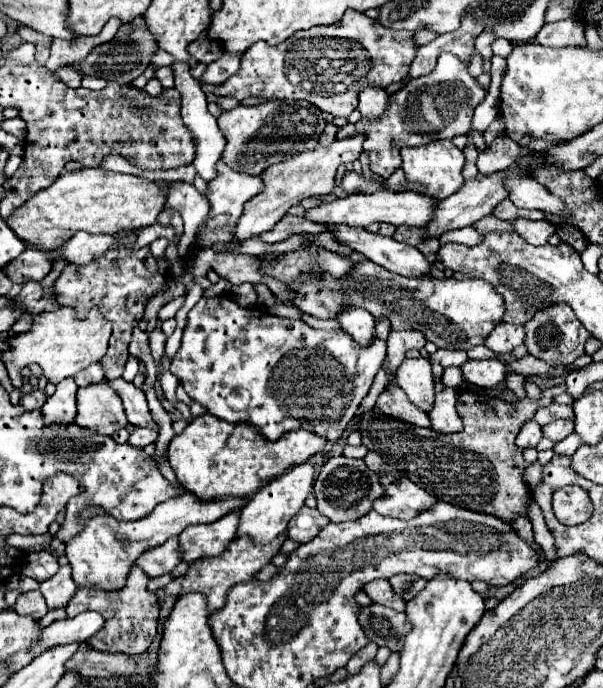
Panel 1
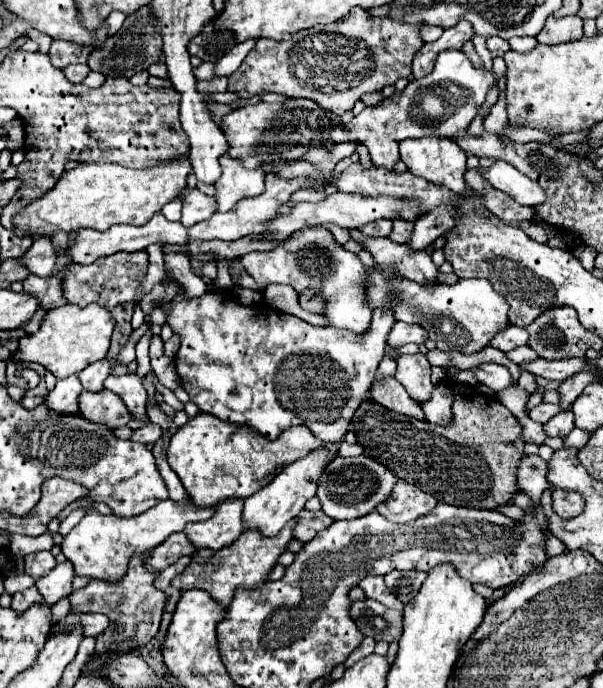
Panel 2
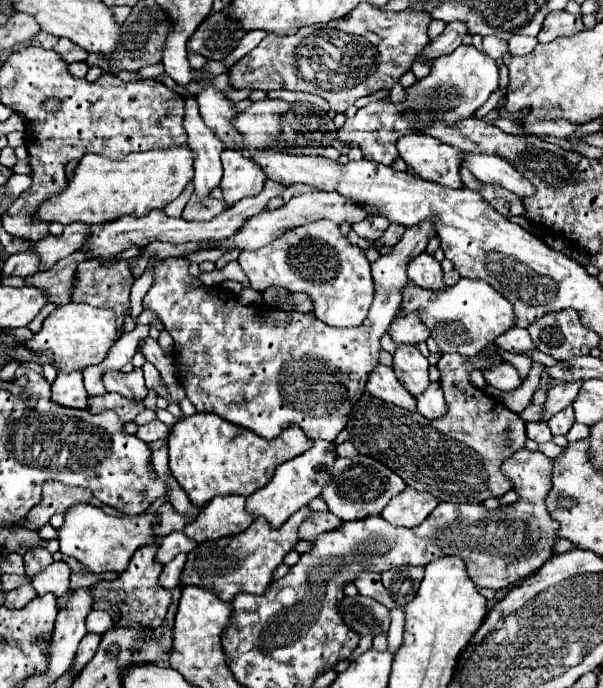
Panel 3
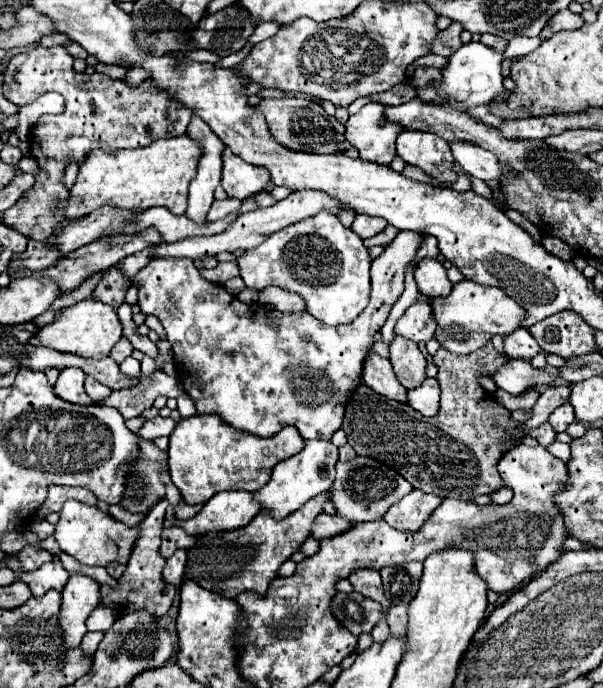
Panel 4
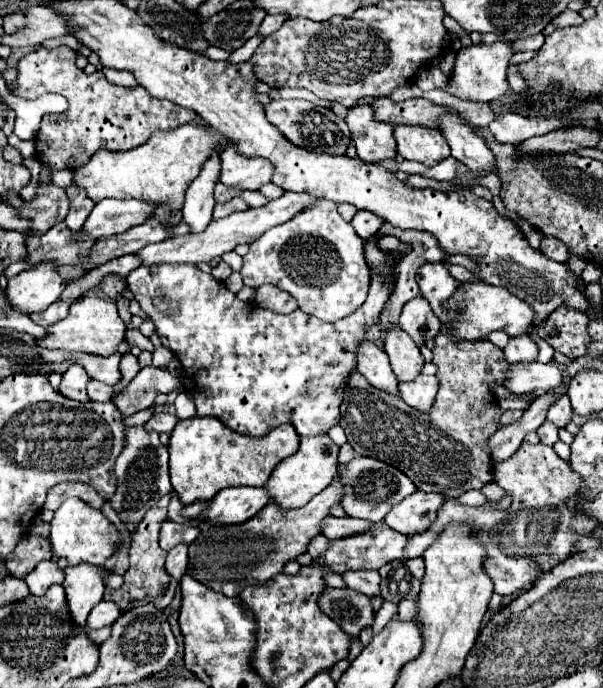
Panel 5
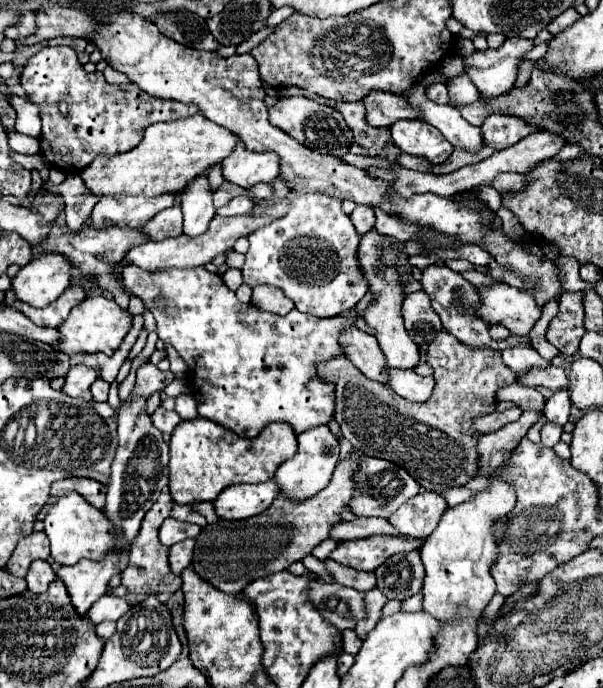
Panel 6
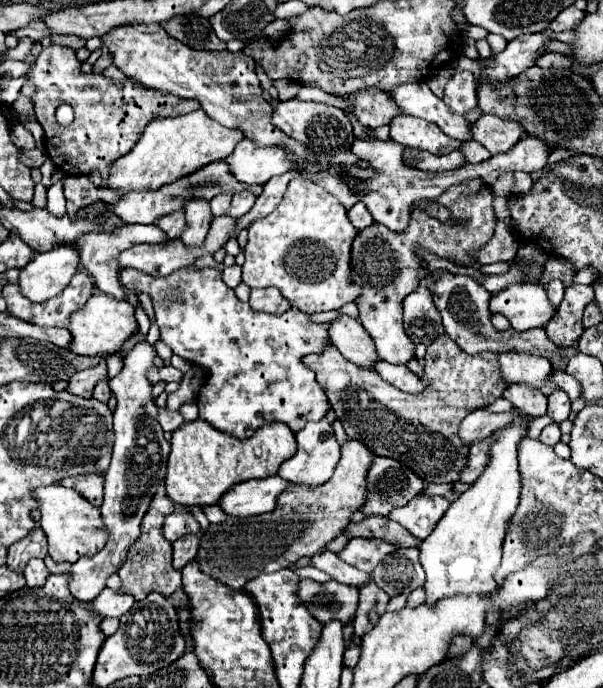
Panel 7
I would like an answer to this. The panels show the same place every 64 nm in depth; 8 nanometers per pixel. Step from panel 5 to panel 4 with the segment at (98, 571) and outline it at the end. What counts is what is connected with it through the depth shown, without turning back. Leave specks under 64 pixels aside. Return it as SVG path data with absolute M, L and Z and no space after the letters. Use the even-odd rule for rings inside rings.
M72 572L62 592L60 626L68 648L78 646L86 634L86 618L100 604L100 584L80 572Z

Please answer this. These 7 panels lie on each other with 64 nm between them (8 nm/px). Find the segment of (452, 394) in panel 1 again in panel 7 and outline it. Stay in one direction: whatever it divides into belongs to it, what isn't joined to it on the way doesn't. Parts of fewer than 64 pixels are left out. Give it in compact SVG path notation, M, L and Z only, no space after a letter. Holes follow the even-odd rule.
M378 360L374 370L392 386L404 390L404 392L420 392L424 390L424 382L420 382L420 378L408 370L404 364L388 364L384 360Z

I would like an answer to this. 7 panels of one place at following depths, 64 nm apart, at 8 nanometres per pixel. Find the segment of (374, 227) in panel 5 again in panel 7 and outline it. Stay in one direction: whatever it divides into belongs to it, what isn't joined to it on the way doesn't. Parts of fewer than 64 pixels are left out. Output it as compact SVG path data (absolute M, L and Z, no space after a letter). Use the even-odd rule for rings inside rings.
M356 202L350 210L348 210L348 220L354 224L354 228L368 228L368 224L372 224L372 216L368 212L368 208L362 202Z

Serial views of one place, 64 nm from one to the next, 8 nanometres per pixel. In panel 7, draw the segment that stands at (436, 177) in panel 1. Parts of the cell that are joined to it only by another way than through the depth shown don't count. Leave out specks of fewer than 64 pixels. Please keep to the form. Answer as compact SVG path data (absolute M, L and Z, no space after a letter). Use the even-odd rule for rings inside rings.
M394 116L390 122L390 138L408 148L420 148L436 156L450 154L460 148L462 142L446 136L434 122L426 122L416 116Z

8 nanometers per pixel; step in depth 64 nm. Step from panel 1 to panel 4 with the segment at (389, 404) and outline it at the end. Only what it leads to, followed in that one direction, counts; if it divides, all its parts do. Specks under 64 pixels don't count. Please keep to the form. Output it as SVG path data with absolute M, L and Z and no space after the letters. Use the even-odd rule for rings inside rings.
M374 350L368 352L364 360L364 370L362 370L362 380L378 394L388 396L392 400L406 402L406 388L396 380L392 364L388 358L378 356Z

